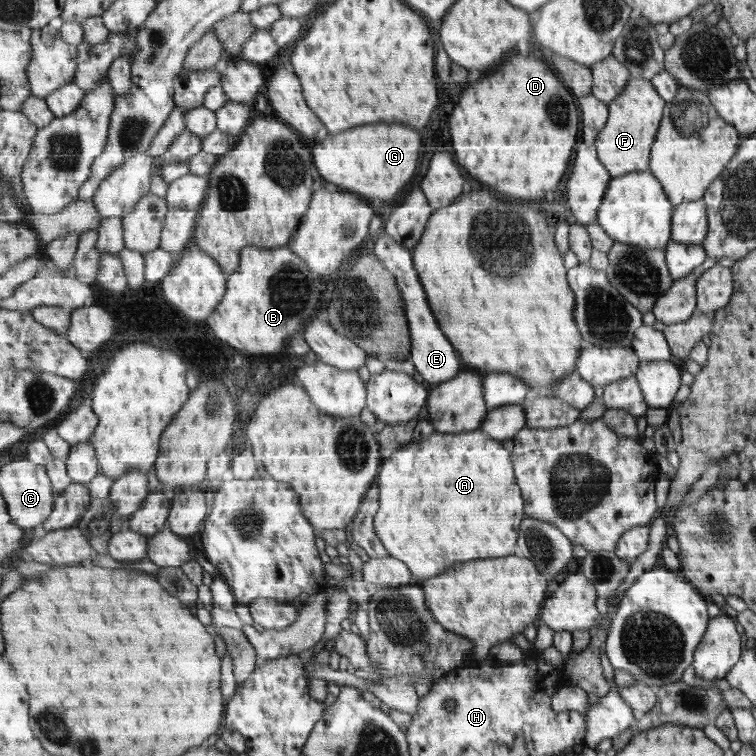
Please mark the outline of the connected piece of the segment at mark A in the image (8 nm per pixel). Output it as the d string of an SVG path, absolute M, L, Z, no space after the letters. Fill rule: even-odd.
M480 429L467 431L466 433L435 433L423 442L413 441L403 449L393 453L393 456L383 459L382 468L378 476L381 488L381 509L375 518L375 530L385 546L385 549L395 558L402 560L413 570L417 578L429 580L453 566L455 562L467 562L467 560L479 560L479 558L503 558L519 552L517 548L519 528L525 520L524 498L522 488L518 486L518 480L514 469L512 452L509 452L503 441L491 438Z

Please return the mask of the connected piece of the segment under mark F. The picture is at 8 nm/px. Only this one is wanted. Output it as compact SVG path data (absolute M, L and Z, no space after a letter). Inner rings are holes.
M633 76L621 96L609 104L609 120L594 145L598 147L599 158L612 178L650 170L652 146L662 125L667 103L651 80Z

